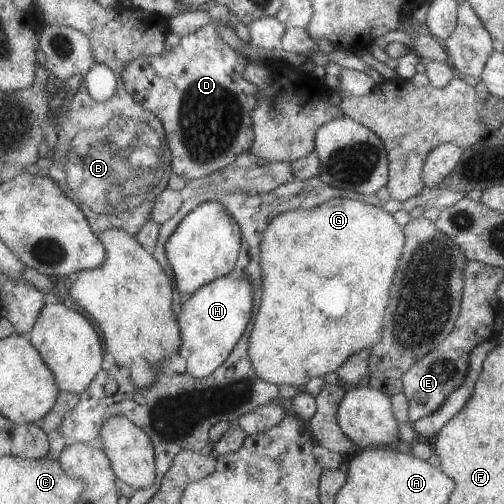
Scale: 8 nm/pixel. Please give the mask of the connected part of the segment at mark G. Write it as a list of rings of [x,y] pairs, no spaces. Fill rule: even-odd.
[[[345,197],[332,198],[311,210],[290,210],[281,213],[271,221],[268,229],[264,232],[261,243],[265,296],[263,296],[259,314],[255,318],[255,328],[253,328],[253,334],[251,334],[249,351],[249,356],[260,379],[277,386],[290,384],[300,391],[303,390],[303,387],[311,378],[315,378],[315,376],[323,378],[329,372],[335,373],[339,367],[342,367],[347,362],[350,356],[363,349],[373,348],[383,338],[384,316],[386,315],[387,302],[389,302],[389,292],[391,292],[393,278],[395,278],[397,266],[399,266],[406,247],[404,228],[405,226],[399,224],[395,220],[395,216],[384,208],[360,200],[346,199]]]

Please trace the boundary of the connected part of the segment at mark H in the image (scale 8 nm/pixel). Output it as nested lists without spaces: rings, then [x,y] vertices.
[[[245,272],[238,279],[221,276],[198,288],[181,306],[178,323],[183,341],[180,355],[187,362],[185,374],[205,378],[221,367],[235,350],[253,314],[253,284],[249,280]]]

